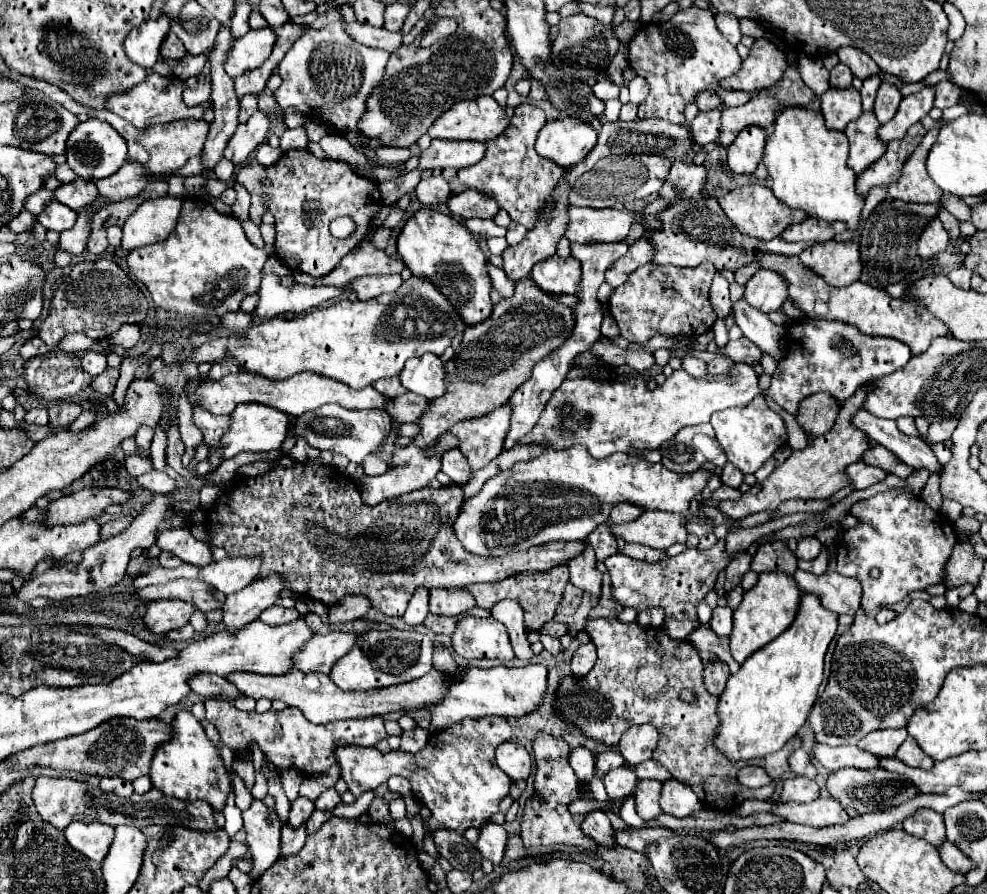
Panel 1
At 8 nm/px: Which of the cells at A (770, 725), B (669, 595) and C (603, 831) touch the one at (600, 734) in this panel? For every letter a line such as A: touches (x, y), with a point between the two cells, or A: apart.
A: touches (716, 733)
B: touches (672, 637)
C: apart

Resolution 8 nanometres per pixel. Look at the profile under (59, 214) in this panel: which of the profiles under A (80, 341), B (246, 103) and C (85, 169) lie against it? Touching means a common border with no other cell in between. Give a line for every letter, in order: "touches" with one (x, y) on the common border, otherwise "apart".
A: apart
B: apart
C: apart

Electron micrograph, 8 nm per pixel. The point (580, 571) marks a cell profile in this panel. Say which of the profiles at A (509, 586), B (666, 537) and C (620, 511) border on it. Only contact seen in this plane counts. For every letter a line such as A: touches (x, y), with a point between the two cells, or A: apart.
A: touches (568, 572)
B: apart
C: apart

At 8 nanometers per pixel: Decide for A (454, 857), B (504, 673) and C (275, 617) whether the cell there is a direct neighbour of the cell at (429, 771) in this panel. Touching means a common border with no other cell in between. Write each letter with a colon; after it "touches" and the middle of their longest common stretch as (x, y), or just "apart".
A: touches (449, 829)
B: touches (469, 718)
C: apart

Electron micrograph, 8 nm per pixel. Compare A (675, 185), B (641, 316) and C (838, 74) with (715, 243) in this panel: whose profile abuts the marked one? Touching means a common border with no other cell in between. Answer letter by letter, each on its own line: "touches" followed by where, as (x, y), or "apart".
A: touches (692, 198)
B: touches (686, 267)
C: apart

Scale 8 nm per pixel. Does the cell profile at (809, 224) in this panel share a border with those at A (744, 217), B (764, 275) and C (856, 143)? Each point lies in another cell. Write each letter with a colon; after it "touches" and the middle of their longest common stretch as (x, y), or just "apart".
A: touches (793, 223)
B: apart
C: apart

